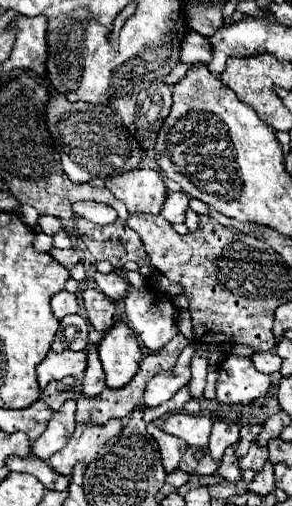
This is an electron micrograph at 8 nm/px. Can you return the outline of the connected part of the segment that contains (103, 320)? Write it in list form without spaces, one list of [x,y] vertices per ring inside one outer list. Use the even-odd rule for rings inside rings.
[[[84,289],[82,301],[84,301],[86,313],[88,313],[88,321],[96,331],[104,333],[118,321],[118,319],[114,319],[116,317],[114,303],[110,299],[106,299],[106,295],[102,295],[100,291]]]

